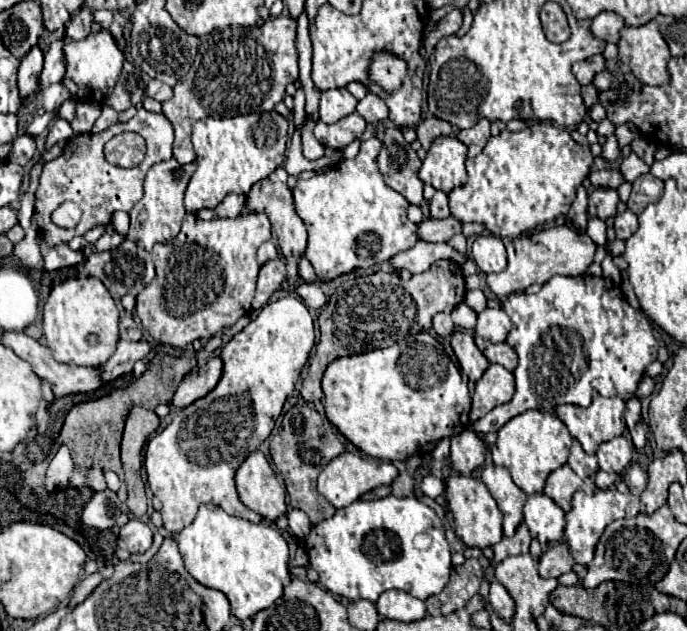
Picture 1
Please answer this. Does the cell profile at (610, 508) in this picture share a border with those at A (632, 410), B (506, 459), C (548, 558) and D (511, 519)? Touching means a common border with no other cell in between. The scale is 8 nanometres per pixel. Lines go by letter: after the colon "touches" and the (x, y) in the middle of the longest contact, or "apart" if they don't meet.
A: apart
B: apart
C: touches (568, 550)
D: apart

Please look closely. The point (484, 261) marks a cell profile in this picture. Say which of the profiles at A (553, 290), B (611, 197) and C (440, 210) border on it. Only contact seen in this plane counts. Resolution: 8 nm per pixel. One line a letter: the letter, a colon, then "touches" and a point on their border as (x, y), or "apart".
A: apart
B: apart
C: apart

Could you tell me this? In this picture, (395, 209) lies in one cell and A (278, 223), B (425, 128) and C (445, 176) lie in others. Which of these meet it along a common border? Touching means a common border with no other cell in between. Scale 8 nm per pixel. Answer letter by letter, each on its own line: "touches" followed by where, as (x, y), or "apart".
A: touches (302, 221)
B: apart
C: apart

